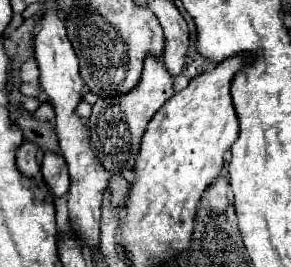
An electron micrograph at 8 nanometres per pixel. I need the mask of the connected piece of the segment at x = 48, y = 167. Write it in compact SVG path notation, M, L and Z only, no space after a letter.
M46 152L42 160L42 176L54 198L66 196L70 178L68 178L68 168L66 168L64 158L60 158L58 154Z

